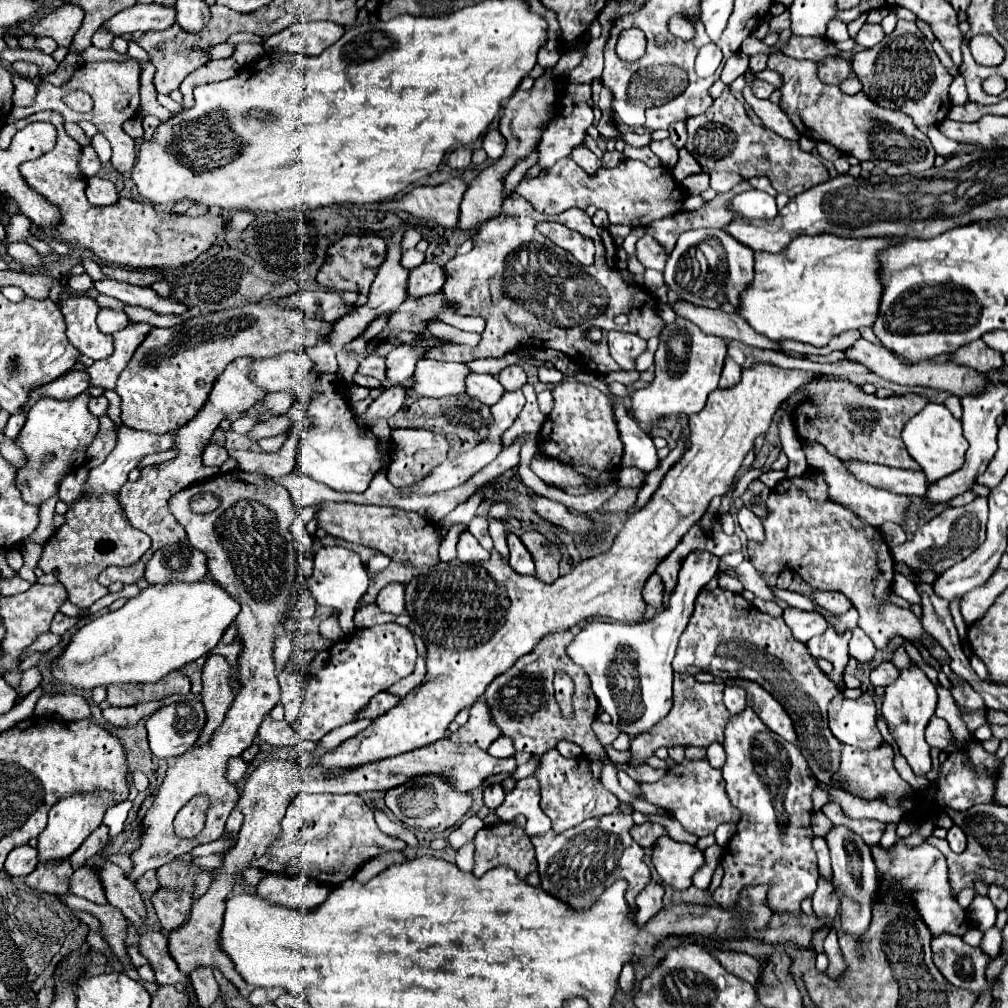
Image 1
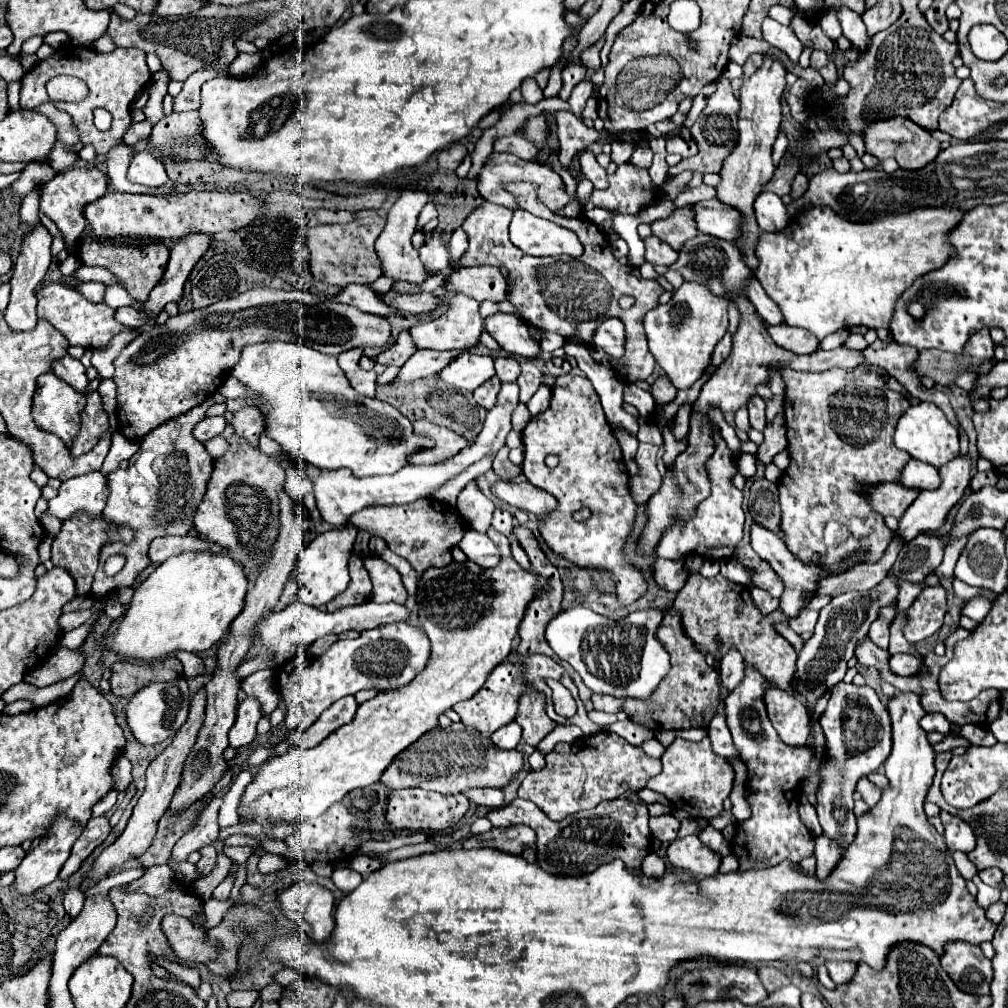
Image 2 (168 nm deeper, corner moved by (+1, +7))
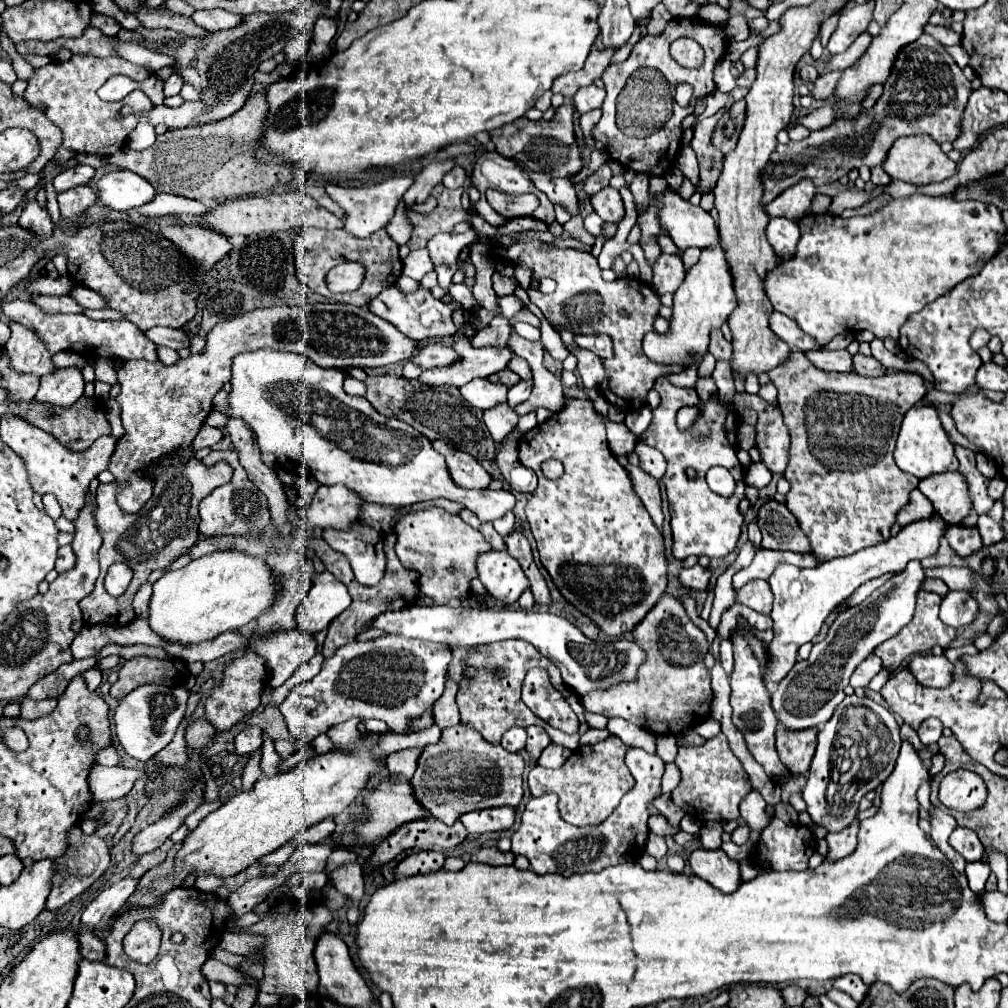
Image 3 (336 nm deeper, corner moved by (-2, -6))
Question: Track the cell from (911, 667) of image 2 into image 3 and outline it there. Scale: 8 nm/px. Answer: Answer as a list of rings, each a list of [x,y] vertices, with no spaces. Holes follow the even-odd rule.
[[[920,654],[910,660],[908,670],[922,686],[940,688],[940,686],[948,686],[950,674],[952,674],[952,664],[944,656],[934,656],[934,654],[922,656]]]

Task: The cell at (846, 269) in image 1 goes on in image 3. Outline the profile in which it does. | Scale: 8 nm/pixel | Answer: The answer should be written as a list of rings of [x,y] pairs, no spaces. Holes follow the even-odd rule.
[[[914,194],[906,200],[894,200],[890,202],[888,206],[884,206],[882,210],[870,214],[870,216],[854,216],[854,218],[840,218],[840,216],[832,216],[832,214],[808,214],[804,218],[798,220],[798,226],[800,226],[800,242],[796,246],[796,254],[794,258],[790,260],[780,260],[778,266],[774,270],[770,270],[766,274],[766,280],[764,280],[764,290],[766,290],[766,296],[768,300],[772,302],[774,310],[786,314],[788,318],[792,318],[800,330],[804,330],[808,336],[812,336],[818,346],[826,346],[834,336],[838,334],[844,334],[844,332],[860,332],[860,330],[870,330],[876,338],[880,340],[898,340],[898,334],[900,334],[900,326],[906,322],[906,318],[918,310],[922,310],[926,304],[930,304],[932,300],[936,300],[938,296],[946,294],[952,286],[956,286],[958,282],[962,282],[964,278],[972,276],[972,274],[978,274],[980,272],[980,266],[992,258],[992,254],[1000,248],[1000,238],[1004,234],[1004,222],[1002,222],[1002,216],[1000,212],[996,212],[996,206],[992,204],[984,204],[984,202],[976,202],[976,200],[964,200],[964,202],[956,202],[952,200],[950,196],[936,196],[936,198],[930,198],[930,196],[924,196],[924,194]],[[808,258],[814,258],[810,264],[806,262]]]

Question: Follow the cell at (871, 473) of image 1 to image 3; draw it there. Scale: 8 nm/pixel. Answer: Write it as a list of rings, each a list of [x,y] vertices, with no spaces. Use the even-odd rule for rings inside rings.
[[[944,472],[922,478],[918,490],[932,502],[934,510],[940,512],[946,520],[960,524],[968,516],[972,500],[968,494],[968,482],[960,472]]]

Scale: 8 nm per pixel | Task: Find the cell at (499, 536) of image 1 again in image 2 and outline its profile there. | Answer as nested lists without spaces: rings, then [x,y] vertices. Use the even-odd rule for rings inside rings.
[[[495,509],[495,513],[493,513],[493,527],[499,533],[511,537],[513,535],[513,515],[509,511],[505,511],[505,509]]]

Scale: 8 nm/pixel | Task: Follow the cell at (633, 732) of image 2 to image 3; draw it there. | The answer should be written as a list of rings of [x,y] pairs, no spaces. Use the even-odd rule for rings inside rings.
[[[628,748],[626,766],[634,776],[636,786],[622,798],[618,808],[600,826],[580,828],[564,822],[558,814],[558,798],[554,794],[546,794],[540,798],[532,798],[526,804],[520,828],[512,836],[512,850],[526,856],[536,874],[560,874],[564,878],[582,872],[600,872],[608,866],[622,862],[624,858],[634,860],[638,856],[638,852],[634,850],[642,852],[648,840],[648,804],[654,796],[660,794],[664,762],[658,754],[650,754],[642,748]],[[640,838],[644,838],[644,844]]]

